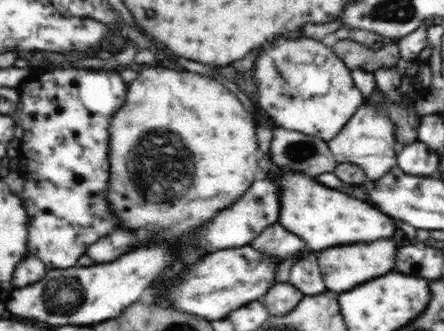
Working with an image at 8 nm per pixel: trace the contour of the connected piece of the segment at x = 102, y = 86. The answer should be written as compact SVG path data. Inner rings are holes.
M69 65L50 71L34 71L17 90L22 103L20 124L25 130L21 140L21 162L28 163L24 168L25 186L19 196L28 217L27 248L48 269L73 268L97 239L107 236L117 226L121 226L121 222L109 212L109 127L112 116L127 98L128 84L114 71L79 69Z

